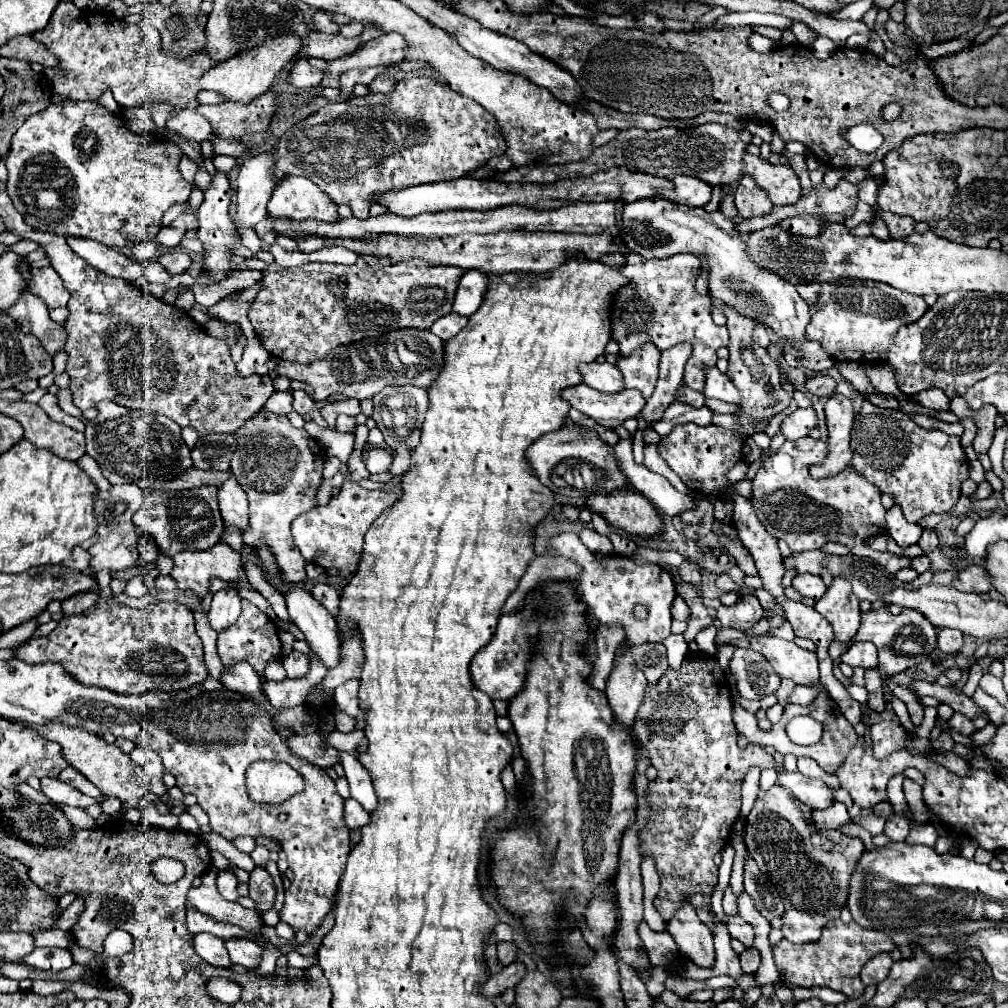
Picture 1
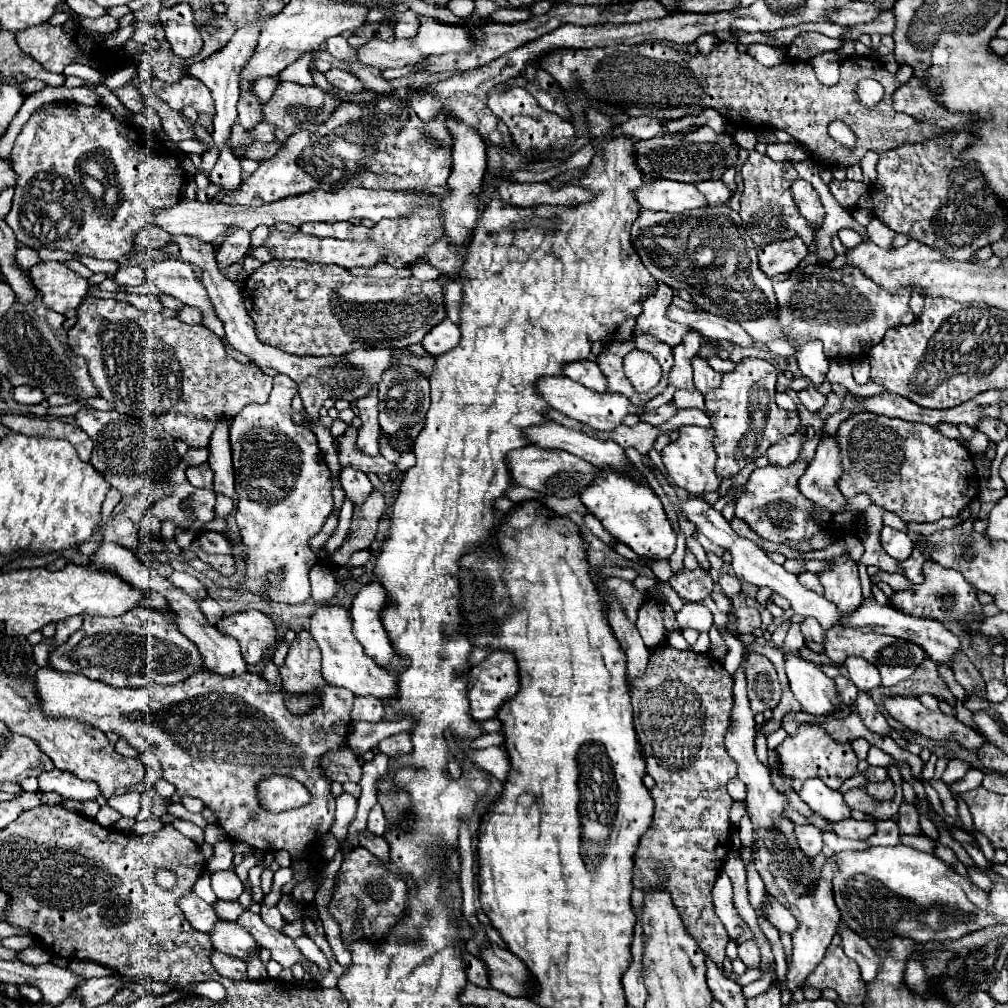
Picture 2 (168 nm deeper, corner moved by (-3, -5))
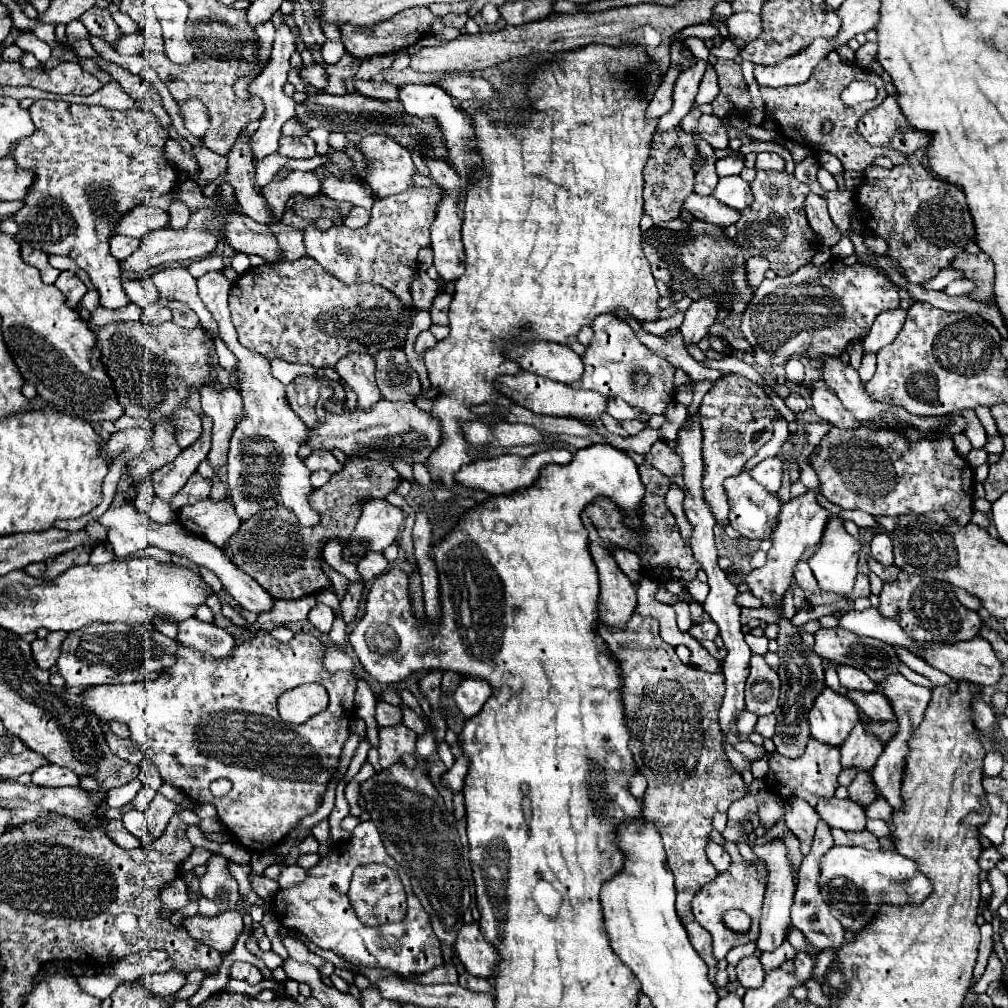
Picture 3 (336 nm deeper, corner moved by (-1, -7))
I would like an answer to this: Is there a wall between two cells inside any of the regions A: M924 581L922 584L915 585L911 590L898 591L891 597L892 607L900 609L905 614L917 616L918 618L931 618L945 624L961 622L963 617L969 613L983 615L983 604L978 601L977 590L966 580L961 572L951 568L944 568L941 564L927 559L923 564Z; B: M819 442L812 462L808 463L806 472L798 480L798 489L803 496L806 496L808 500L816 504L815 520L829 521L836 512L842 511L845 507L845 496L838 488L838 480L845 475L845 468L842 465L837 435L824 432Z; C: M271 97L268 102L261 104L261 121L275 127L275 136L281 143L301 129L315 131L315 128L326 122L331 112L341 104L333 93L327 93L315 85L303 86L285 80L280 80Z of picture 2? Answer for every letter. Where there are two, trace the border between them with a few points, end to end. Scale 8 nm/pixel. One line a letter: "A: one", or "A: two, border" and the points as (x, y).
A: one
B: one
C: one

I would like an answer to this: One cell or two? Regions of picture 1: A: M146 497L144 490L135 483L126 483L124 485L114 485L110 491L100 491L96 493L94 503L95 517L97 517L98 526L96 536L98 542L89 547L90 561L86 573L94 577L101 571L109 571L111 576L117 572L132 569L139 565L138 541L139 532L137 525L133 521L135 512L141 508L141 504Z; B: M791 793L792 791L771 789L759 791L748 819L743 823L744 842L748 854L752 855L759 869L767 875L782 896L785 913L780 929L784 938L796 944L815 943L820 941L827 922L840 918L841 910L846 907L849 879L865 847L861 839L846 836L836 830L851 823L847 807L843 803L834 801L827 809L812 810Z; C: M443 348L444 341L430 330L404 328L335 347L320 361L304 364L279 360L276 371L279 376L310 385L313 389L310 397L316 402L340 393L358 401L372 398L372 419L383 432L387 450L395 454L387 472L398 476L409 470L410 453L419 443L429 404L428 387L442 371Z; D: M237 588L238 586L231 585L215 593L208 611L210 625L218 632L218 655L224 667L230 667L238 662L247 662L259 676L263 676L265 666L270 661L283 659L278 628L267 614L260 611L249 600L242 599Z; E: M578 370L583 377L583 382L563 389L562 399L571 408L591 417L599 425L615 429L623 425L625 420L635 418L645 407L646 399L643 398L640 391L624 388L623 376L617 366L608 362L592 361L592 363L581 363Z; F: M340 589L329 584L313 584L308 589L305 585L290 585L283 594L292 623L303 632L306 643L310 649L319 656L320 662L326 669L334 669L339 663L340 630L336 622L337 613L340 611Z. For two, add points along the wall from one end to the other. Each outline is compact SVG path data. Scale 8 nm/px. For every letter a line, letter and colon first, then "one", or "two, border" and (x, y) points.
A: one
B: two, border (812, 810), (810, 816), (814, 828), (817, 830), (835, 830)
C: two, border (427, 389), (411, 383), (391, 383), (371, 397)
D: two, border (242, 599), (241, 610), (236, 619), (225, 629), (218, 632)
E: two, border (582, 382), (605, 392), (617, 392), (623, 387)
F: two, border (308, 588), (310, 594), (336, 619)

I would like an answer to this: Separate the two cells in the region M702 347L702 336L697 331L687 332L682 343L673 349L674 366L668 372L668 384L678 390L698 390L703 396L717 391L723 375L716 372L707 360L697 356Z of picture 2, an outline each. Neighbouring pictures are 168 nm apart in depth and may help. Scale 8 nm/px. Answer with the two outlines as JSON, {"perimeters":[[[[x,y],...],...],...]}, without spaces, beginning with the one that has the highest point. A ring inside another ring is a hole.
{"perimeters":[[[[697,331],[687,332],[682,343],[673,349],[674,366],[668,372],[668,384],[678,390],[694,391],[692,359],[702,347],[702,336]]],[[[697,355],[692,359],[692,369],[695,390],[698,390],[703,396],[706,397],[710,392],[717,391],[720,384],[722,384],[722,373],[716,372],[716,370],[708,364],[707,360]]]]}

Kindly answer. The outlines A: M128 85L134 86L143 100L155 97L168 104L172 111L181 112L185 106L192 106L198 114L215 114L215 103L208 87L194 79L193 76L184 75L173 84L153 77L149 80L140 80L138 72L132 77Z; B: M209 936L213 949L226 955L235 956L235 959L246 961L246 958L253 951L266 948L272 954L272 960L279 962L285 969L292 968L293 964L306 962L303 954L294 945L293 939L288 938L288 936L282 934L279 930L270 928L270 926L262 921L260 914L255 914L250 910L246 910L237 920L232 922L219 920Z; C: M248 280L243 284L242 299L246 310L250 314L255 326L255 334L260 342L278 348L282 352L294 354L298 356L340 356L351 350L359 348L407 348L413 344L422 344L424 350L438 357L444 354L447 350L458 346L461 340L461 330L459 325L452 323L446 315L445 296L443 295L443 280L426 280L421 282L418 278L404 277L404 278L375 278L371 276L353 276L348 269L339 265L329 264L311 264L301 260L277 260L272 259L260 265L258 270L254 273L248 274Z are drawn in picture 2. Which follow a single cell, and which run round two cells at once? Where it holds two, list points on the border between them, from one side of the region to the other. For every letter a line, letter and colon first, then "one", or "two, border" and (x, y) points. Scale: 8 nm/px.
A: one
B: two, border (234, 922), (249, 933), (258, 948)
C: two, border (446, 318), (438, 323), (421, 342)

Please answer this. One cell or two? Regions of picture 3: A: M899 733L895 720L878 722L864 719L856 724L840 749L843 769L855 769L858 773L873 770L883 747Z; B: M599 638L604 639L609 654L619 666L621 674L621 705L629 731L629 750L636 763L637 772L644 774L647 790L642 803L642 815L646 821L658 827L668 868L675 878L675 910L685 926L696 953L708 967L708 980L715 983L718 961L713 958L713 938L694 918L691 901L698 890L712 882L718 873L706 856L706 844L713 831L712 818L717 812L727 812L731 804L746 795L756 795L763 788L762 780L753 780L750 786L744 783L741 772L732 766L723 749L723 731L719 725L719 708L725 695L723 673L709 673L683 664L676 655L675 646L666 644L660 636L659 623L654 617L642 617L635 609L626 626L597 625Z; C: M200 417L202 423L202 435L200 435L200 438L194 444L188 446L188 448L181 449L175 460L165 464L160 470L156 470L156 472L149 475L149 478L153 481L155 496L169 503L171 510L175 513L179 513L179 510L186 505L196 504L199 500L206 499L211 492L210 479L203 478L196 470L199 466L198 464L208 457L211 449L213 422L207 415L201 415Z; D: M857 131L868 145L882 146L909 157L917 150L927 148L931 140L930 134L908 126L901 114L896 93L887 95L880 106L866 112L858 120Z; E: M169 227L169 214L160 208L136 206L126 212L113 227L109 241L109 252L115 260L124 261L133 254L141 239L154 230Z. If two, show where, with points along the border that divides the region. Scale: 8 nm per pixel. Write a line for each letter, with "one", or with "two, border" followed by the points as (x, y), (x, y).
A: two, border (863, 720), (863, 727), (883, 746)
B: one
C: two, border (196, 472), (169, 500), (169, 503)
D: one
E: two, border (112, 235), (118, 234), (120, 236), (137, 237), (140, 239)

